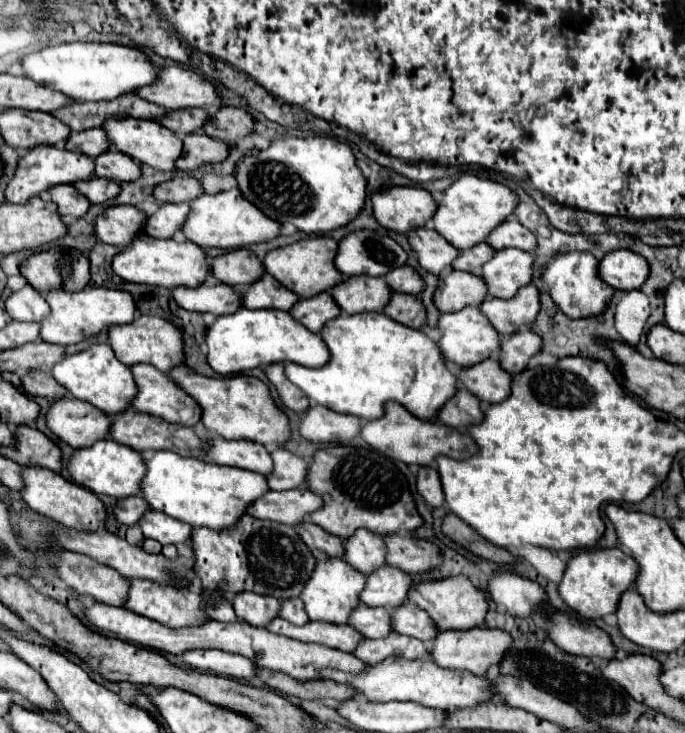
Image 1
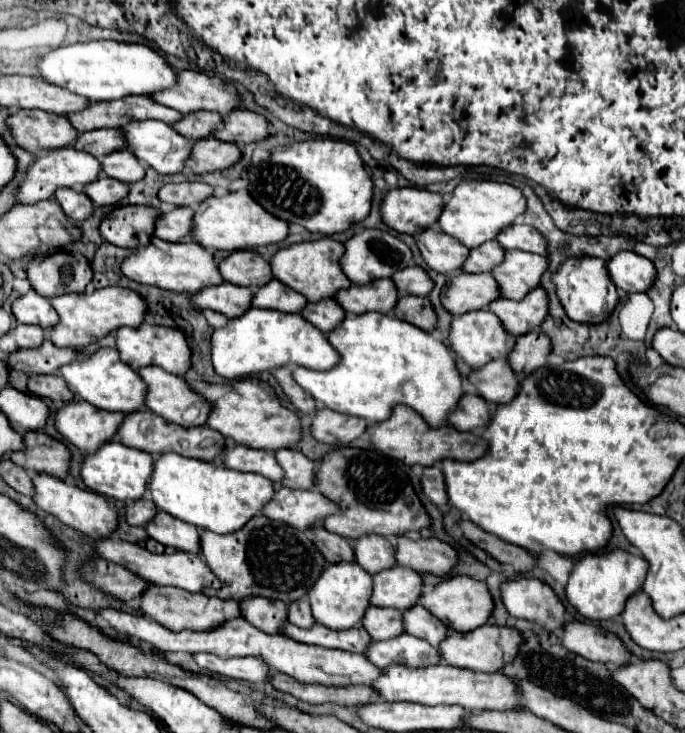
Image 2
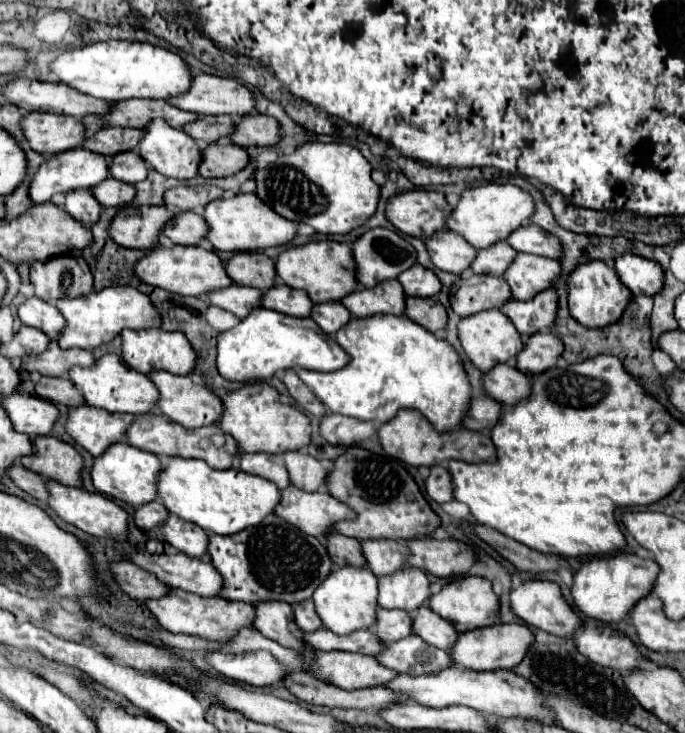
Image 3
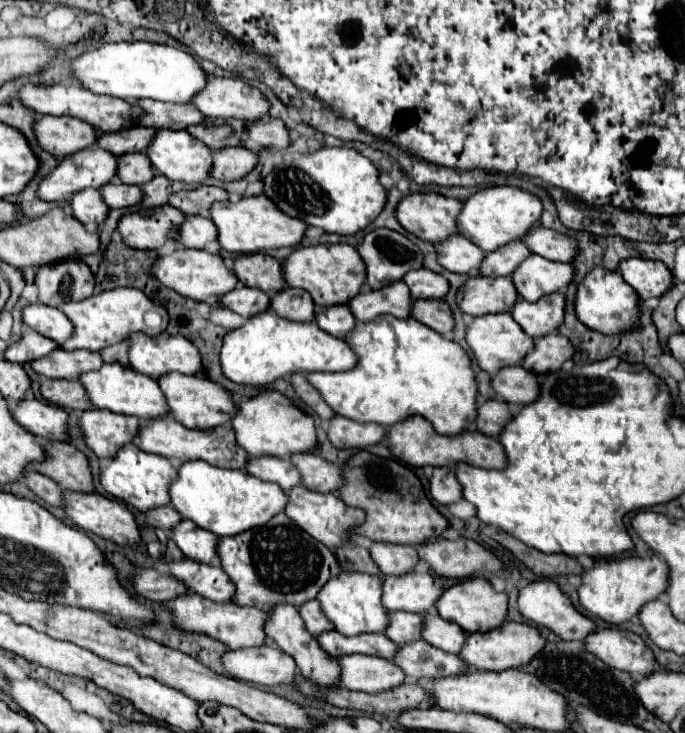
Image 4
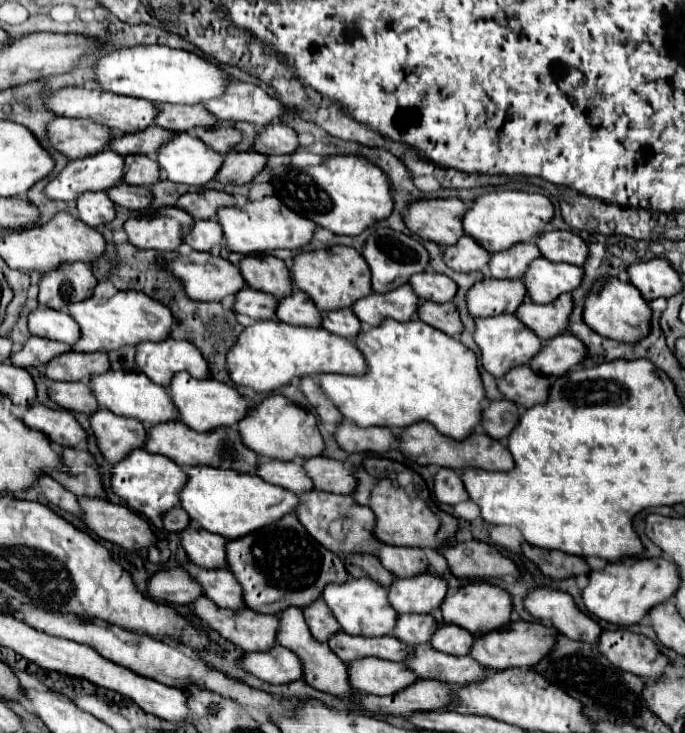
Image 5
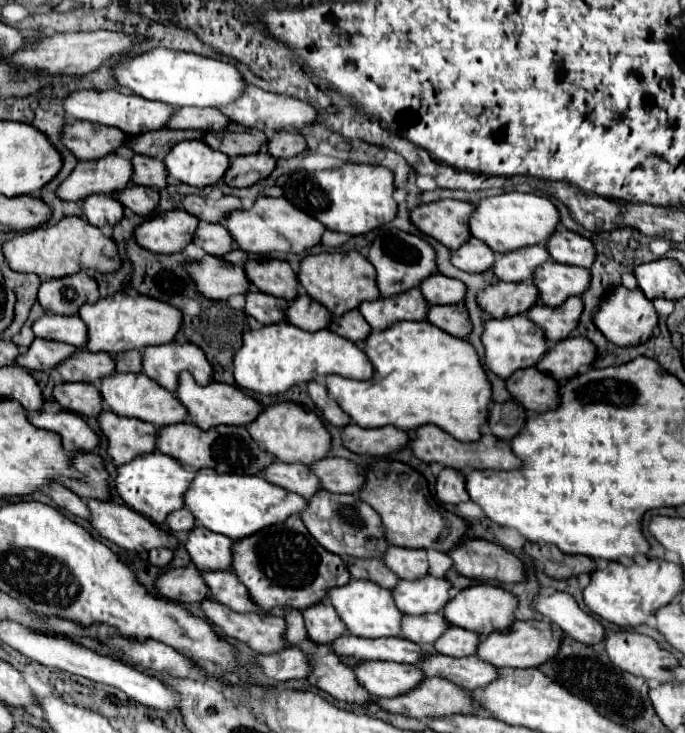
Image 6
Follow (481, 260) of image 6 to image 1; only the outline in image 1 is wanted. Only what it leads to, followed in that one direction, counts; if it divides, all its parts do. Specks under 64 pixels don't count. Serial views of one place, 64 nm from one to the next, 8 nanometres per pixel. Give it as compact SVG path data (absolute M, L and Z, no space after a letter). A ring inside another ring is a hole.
M422 226L418 230L412 230L406 236L408 236L410 246L418 254L420 266L424 270L432 272L432 274L442 274L444 270L448 270L452 266L452 260L454 260L456 252L460 252L458 248L454 248L452 244L448 244L430 226Z

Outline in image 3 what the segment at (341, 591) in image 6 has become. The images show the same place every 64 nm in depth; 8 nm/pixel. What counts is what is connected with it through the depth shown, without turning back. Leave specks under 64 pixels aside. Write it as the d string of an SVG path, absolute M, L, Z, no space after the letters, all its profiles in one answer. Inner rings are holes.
M336 568L332 574L316 588L312 600L316 612L322 618L324 626L336 634L352 634L360 628L372 630L376 622L376 596L378 596L378 578L368 568Z

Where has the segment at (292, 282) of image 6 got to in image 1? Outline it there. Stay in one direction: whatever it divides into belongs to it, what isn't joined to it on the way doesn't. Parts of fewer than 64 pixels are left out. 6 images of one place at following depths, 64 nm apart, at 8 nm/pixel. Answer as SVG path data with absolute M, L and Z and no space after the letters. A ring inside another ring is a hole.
M238 248L224 256L218 256L212 262L212 274L224 284L244 288L248 284L254 284L260 276L264 276L264 266L254 252ZM250 254L252 254L252 264L250 264Z

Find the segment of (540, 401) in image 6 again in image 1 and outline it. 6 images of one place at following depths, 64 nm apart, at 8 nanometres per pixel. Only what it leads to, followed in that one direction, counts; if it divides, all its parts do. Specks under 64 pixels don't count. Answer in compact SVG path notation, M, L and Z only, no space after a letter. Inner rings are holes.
M494 358L484 360L482 364L464 368L458 376L458 382L468 388L482 402L504 402L510 396L512 376L500 368L500 362Z

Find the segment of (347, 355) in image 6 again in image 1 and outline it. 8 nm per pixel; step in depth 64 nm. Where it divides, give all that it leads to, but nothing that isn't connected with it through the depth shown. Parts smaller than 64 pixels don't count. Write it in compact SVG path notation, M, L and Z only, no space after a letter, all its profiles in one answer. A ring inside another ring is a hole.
M240 308L230 316L220 316L206 332L208 362L220 376L234 376L252 368L266 368L276 362L296 362L300 366L322 368L328 364L328 346L324 340L304 328L290 312Z

